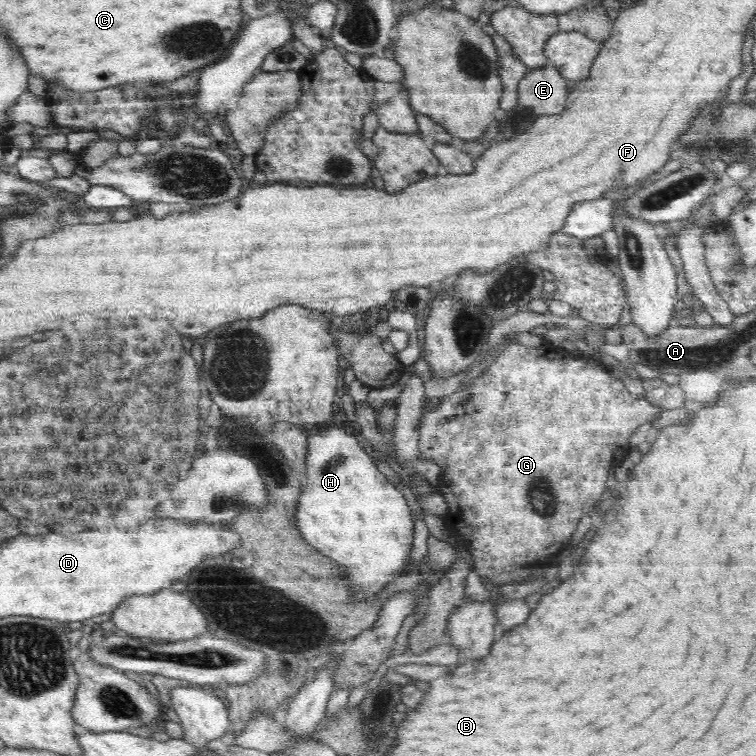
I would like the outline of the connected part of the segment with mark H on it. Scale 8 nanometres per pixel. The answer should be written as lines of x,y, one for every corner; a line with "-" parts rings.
332,427
308,436
304,461
306,479
302,479
302,514
298,514
297,526
300,533
306,534
305,541
338,565
346,566
350,579
362,589
370,589
370,593
396,580
410,560
414,522
403,494
378,471
374,454
356,434
347,434
341,427

